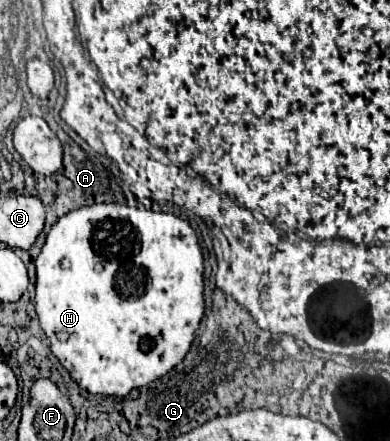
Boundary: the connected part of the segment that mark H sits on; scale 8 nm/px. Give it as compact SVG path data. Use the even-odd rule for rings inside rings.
M94 203L90 207L74 209L52 225L34 265L36 265L36 297L34 297L36 315L40 319L40 327L44 329L46 337L50 339L50 349L56 355L56 359L60 361L60 365L72 375L72 379L82 389L86 389L88 393L94 393L94 395L124 397L132 389L144 387L144 385L152 383L154 379L160 379L162 375L166 375L188 353L188 349L196 337L200 319L204 317L204 281L202 281L204 259L202 259L202 251L198 245L198 237L188 221L174 217L172 213L154 213L148 209L138 209L137 205L130 207L130 205L120 205L120 203Z

